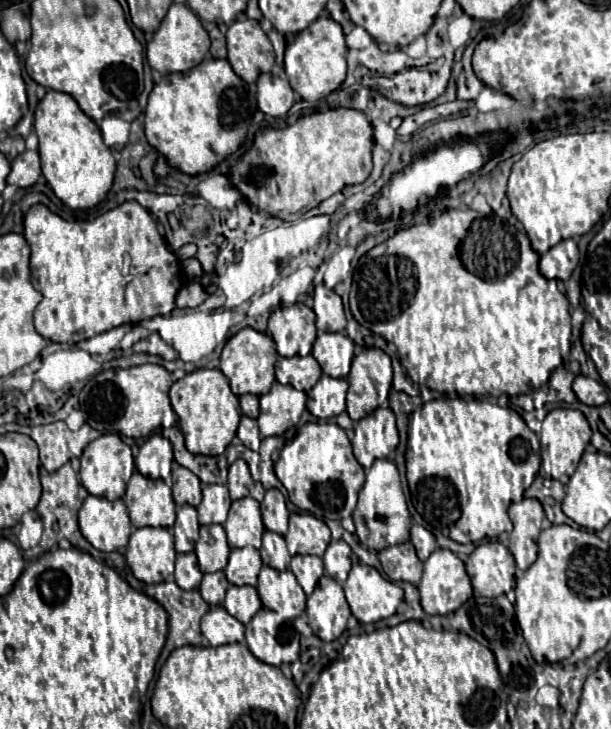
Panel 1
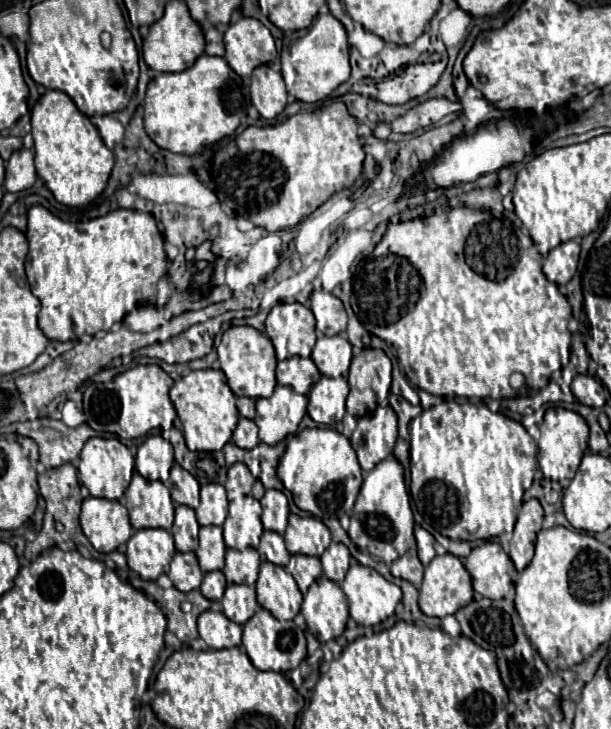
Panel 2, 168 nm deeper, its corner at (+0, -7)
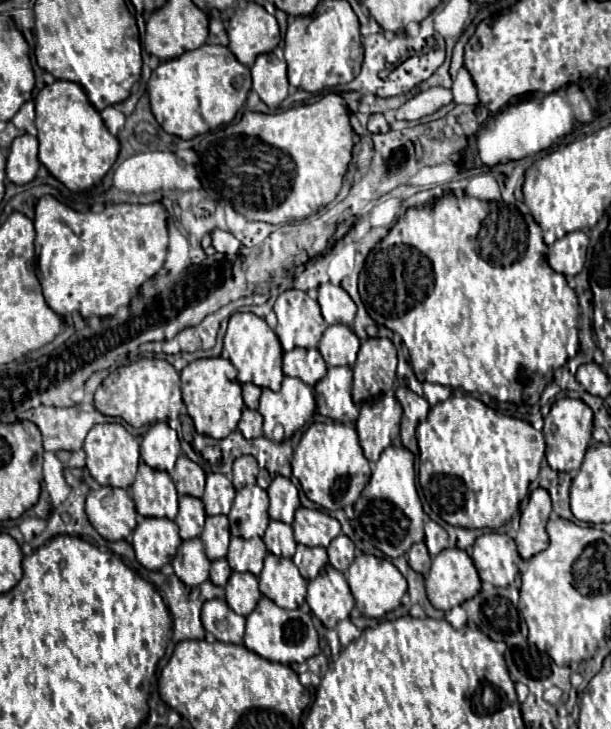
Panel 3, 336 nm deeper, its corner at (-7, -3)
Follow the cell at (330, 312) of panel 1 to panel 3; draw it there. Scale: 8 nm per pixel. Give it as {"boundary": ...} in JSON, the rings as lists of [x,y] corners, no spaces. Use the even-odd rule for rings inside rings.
{"boundary":[[[323,283],[319,287],[319,299],[317,301],[319,301],[323,317],[329,325],[333,325],[333,323],[351,325],[353,323],[357,307],[343,287],[337,287],[333,283]]]}

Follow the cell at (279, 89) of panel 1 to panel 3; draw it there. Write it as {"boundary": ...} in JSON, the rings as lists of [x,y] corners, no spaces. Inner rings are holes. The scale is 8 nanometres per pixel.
{"boundary":[[[275,53],[259,55],[251,67],[251,77],[253,89],[269,109],[277,109],[289,95],[287,65],[285,61],[279,61]]]}

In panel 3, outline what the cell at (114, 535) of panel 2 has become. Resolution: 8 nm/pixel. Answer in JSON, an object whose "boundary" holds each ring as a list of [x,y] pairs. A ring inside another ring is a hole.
{"boundary":[[[99,487],[97,491],[89,491],[87,495],[87,505],[85,505],[87,517],[91,521],[91,525],[95,527],[95,531],[109,539],[109,541],[121,541],[127,539],[135,525],[137,525],[137,511],[135,511],[135,503],[133,499],[127,495],[125,489],[115,489],[115,487]]]}

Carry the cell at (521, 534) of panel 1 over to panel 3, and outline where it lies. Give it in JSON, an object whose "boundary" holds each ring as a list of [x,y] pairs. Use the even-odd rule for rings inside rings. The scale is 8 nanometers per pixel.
{"boundary":[[[539,487],[529,495],[529,503],[521,513],[521,527],[515,537],[519,555],[523,559],[531,559],[539,551],[547,549],[549,537],[545,533],[545,525],[549,513],[551,513],[551,497],[547,489]]]}

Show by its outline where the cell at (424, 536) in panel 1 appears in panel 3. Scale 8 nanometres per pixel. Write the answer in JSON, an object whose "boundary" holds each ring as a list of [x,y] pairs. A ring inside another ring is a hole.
{"boundary":[[[427,521],[425,523],[425,543],[429,547],[431,557],[435,557],[439,551],[447,549],[447,531],[435,521]]]}

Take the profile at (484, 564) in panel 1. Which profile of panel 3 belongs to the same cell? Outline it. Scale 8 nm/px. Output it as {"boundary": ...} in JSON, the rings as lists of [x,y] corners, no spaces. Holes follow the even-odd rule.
{"boundary":[[[485,533],[477,537],[473,545],[473,561],[481,581],[497,587],[507,587],[519,575],[519,553],[515,541],[509,535]]]}

